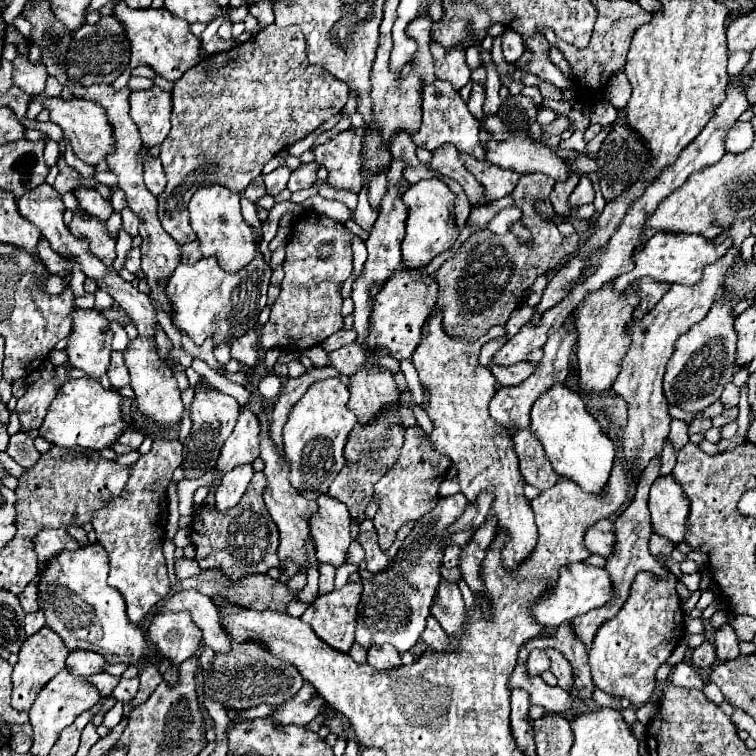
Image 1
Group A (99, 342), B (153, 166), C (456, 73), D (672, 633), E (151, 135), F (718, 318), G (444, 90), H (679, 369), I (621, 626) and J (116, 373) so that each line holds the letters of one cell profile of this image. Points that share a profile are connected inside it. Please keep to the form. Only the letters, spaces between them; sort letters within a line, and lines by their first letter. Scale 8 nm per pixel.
A
B
C
D I
E
F H
G
J

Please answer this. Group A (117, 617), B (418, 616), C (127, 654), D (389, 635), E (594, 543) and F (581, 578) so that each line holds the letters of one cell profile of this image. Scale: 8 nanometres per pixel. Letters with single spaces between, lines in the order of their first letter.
A C
B D
E
F

